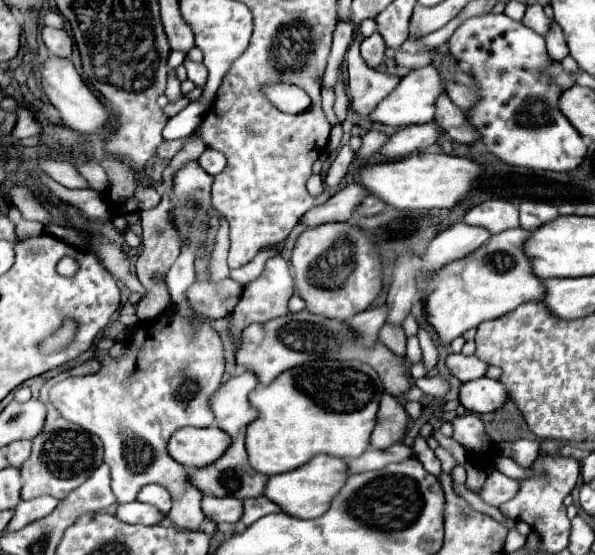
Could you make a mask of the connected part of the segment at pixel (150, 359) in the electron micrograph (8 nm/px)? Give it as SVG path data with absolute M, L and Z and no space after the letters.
M194 245L182 247L180 257L172 265L172 269L166 273L166 283L172 295L172 309L160 313L152 323L140 321L136 335L130 337L130 343L124 347L120 357L104 355L100 361L100 371L86 377L68 377L60 383L56 383L50 389L50 401L52 405L62 413L64 419L80 425L82 429L96 433L102 439L104 445L104 463L110 467L112 475L112 491L118 501L134 501L138 491L148 485L156 483L170 491L172 495L172 509L168 513L168 519L174 527L182 531L198 531L200 523L204 521L204 513L200 509L202 493L198 489L192 489L188 485L186 471L180 463L172 461L166 451L166 443L170 435L180 427L212 427L214 417L208 409L210 395L218 389L222 375L224 375L224 345L220 341L220 335L214 331L210 321L202 321L200 325L194 325L196 311L192 309L186 291L196 281L194 275Z

